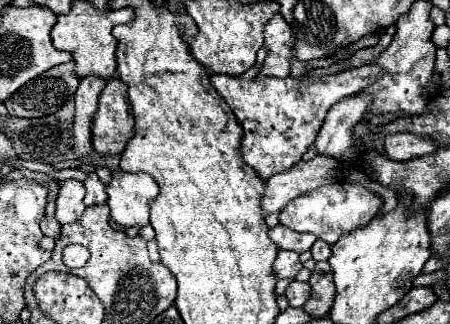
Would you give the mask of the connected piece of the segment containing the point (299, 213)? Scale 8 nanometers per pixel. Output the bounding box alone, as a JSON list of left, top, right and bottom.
[280,178,382,244]

